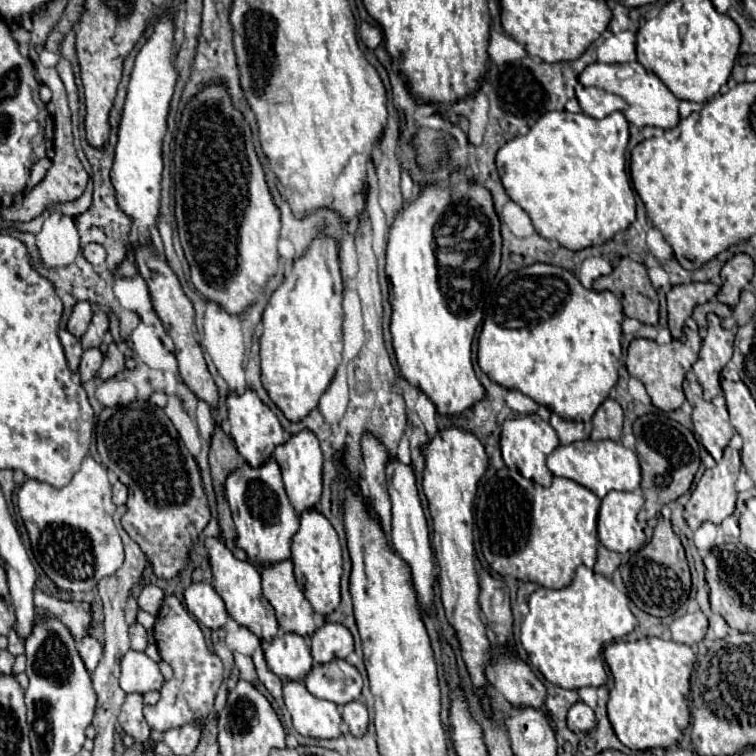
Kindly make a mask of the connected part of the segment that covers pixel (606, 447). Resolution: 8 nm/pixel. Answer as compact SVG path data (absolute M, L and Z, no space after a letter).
M585 439L585 441L575 441L571 445L559 445L547 457L547 465L553 475L567 477L567 479L587 487L599 499L603 499L611 489L635 491L635 489L639 489L639 483L641 483L641 469L639 469L637 455L631 449L623 447L619 441L611 441L611 439L605 439L605 441Z

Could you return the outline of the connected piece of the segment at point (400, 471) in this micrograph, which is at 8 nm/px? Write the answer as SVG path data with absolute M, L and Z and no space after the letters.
M389 457L385 475L387 475L389 495L391 495L391 505L393 505L391 545L393 545L395 553L401 559L405 559L411 567L413 587L419 597L419 605L423 609L433 609L433 597L435 597L433 595L433 551L431 551L431 543L429 543L427 521L425 521L425 515L421 509L421 499L419 499L419 491L417 491L417 479L415 479L413 465L405 465L403 461L399 461L399 457Z

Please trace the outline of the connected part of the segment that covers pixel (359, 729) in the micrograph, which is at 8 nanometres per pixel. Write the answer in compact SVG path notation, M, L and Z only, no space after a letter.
M351 701L351 703L343 705L341 715L343 715L343 721L347 723L349 731L355 737L361 737L361 733L365 733L367 725L369 725L369 715L367 715L367 707L363 701Z

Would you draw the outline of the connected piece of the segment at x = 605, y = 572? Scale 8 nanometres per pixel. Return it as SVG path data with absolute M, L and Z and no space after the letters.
M599 545L597 563L595 563L593 571L595 571L595 573L601 573L601 575L607 577L607 579L611 579L613 571L619 567L619 563L621 563L621 555L619 555L619 553L613 553L613 551L605 549L603 545Z

